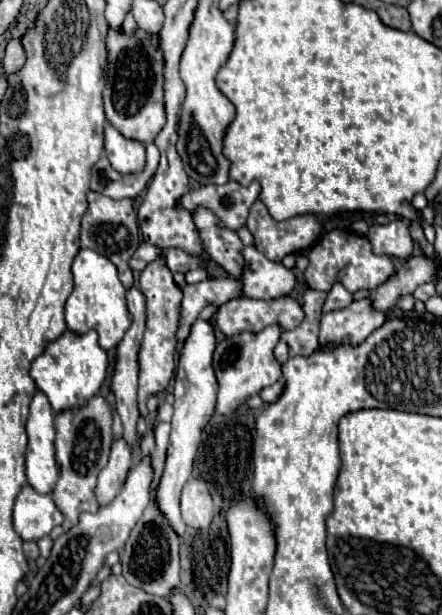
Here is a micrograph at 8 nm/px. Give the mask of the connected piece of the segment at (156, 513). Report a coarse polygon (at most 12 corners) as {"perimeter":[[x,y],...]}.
{"perimeter":[[170,424],[150,452],[150,504],[120,554],[122,576],[148,594],[180,586],[180,536],[160,512],[156,490]]}

